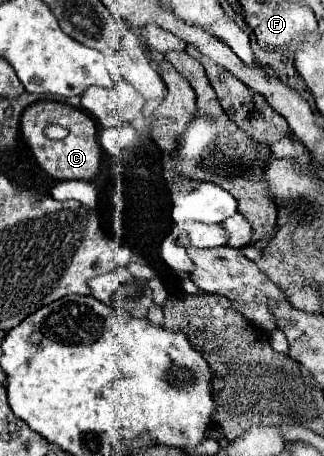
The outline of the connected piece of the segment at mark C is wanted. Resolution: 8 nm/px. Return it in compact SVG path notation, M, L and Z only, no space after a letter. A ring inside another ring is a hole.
M38 101L22 113L20 133L40 167L54 179L94 179L100 169L100 145L98 129L88 113L82 109L58 103L58 101ZM50 125L60 125L68 129L66 139L48 139L44 129Z

